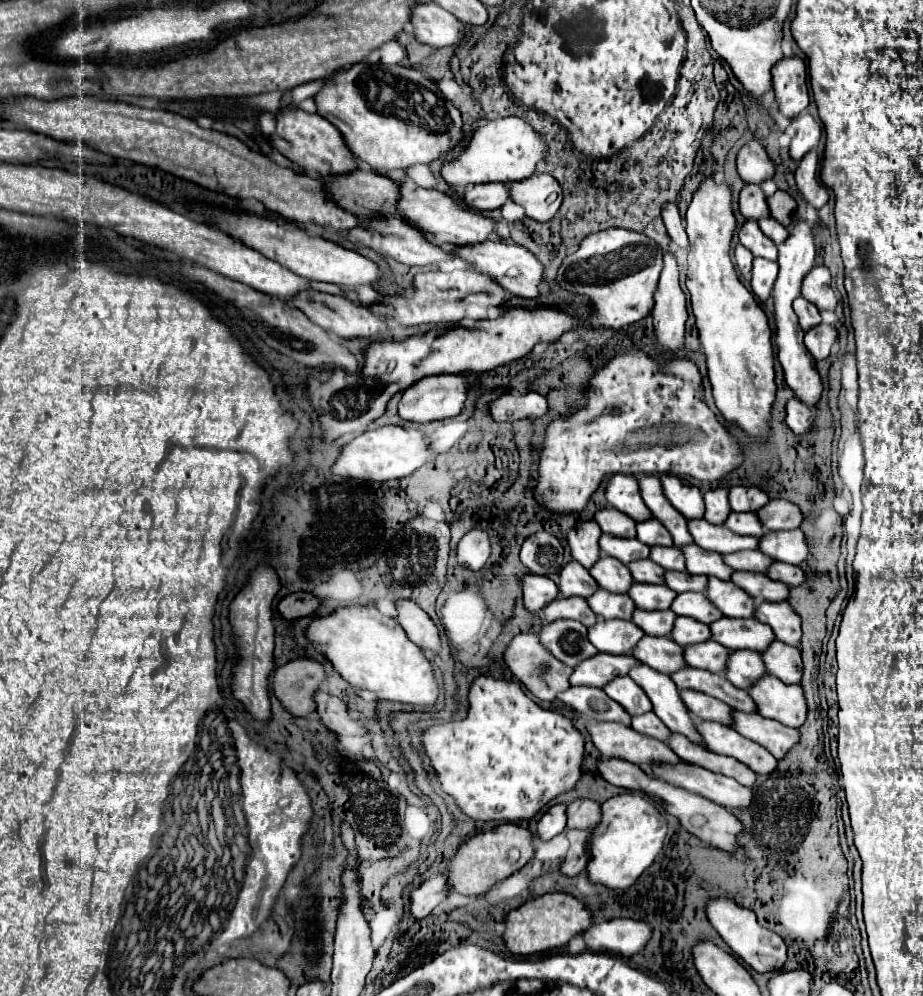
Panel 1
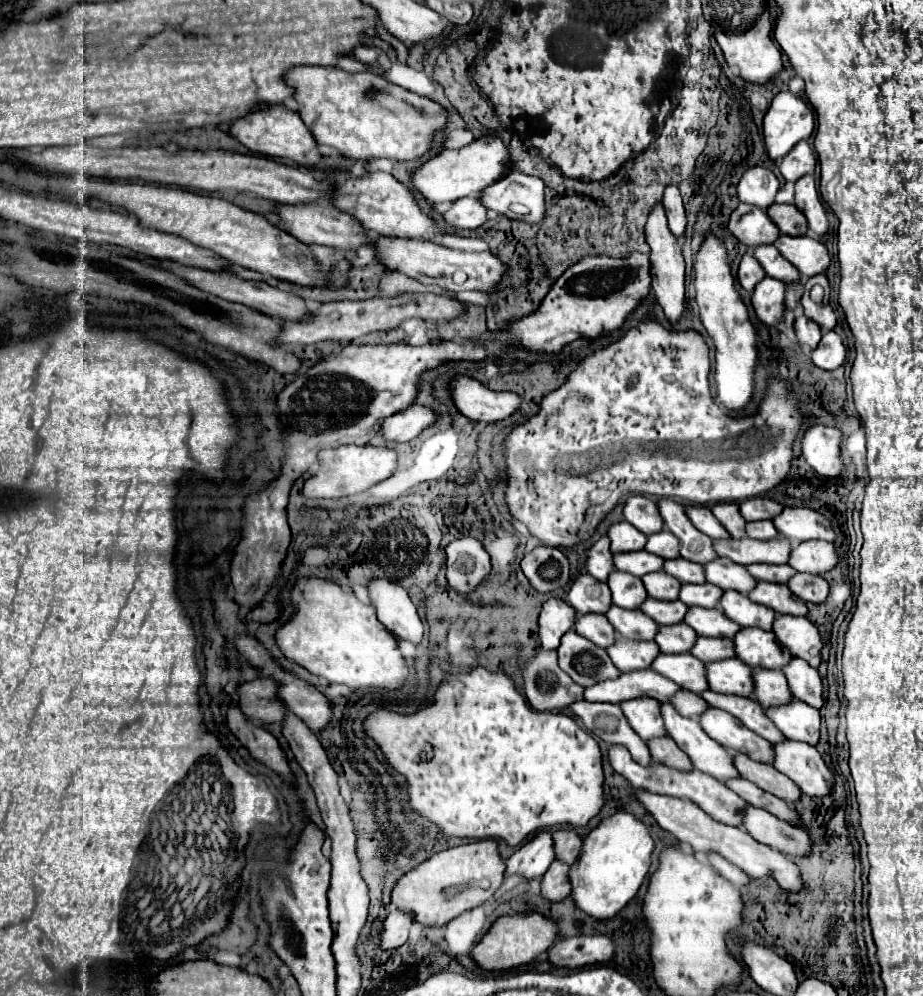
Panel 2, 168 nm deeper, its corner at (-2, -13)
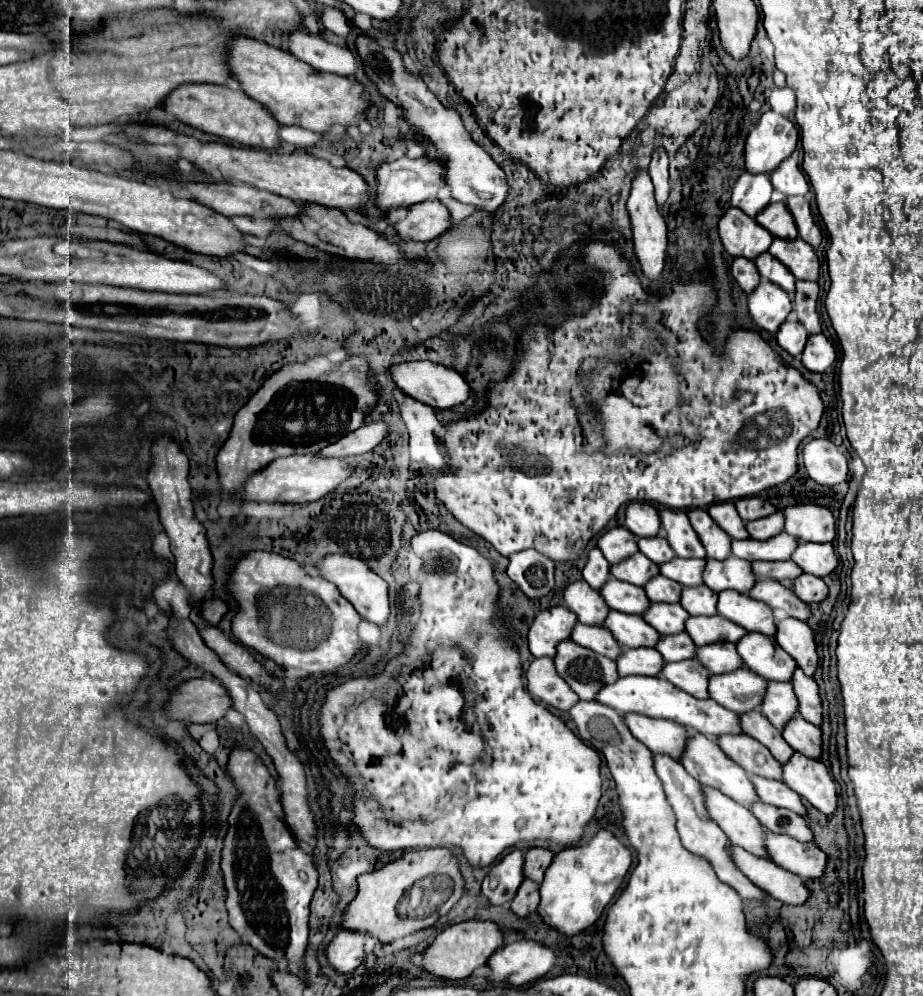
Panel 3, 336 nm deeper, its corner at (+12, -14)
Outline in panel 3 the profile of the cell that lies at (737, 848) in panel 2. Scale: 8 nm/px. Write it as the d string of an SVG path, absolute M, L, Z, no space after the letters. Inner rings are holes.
M732 846L732 854L734 854L736 866L758 888L768 892L768 896L772 896L784 904L794 904L794 906L802 904L810 898L810 888L804 884L804 880L800 876L780 868L772 860L756 858L738 846Z

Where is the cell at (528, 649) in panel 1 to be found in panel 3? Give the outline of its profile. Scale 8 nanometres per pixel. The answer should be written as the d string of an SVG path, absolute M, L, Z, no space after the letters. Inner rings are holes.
M536 658L526 672L526 680L528 680L526 686L528 692L536 700L552 708L570 710L580 700L572 692L572 688L558 676L552 658Z

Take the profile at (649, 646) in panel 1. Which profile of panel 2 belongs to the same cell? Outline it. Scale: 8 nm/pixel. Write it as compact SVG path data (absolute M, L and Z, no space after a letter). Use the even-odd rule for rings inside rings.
M660 653L654 659L652 669L692 693L698 693L708 687L704 675L704 663L690 653L678 653L678 655Z

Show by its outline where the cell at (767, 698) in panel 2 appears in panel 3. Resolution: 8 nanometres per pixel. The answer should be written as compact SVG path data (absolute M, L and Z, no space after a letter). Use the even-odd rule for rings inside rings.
M770 682L762 702L762 714L778 730L782 730L798 714L798 700L790 682Z

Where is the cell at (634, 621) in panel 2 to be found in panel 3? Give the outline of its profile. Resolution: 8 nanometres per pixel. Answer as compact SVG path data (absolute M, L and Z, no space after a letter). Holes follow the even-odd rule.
M610 610L604 626L608 626L614 638L622 646L628 646L628 648L642 648L642 646L654 648L660 640L660 632L648 626L642 616L632 616L632 614Z

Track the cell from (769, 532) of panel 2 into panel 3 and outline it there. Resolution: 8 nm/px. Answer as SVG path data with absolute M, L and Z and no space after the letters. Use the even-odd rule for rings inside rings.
M778 510L772 516L766 516L762 520L752 520L746 524L748 532L756 540L768 540L784 530L784 512Z

